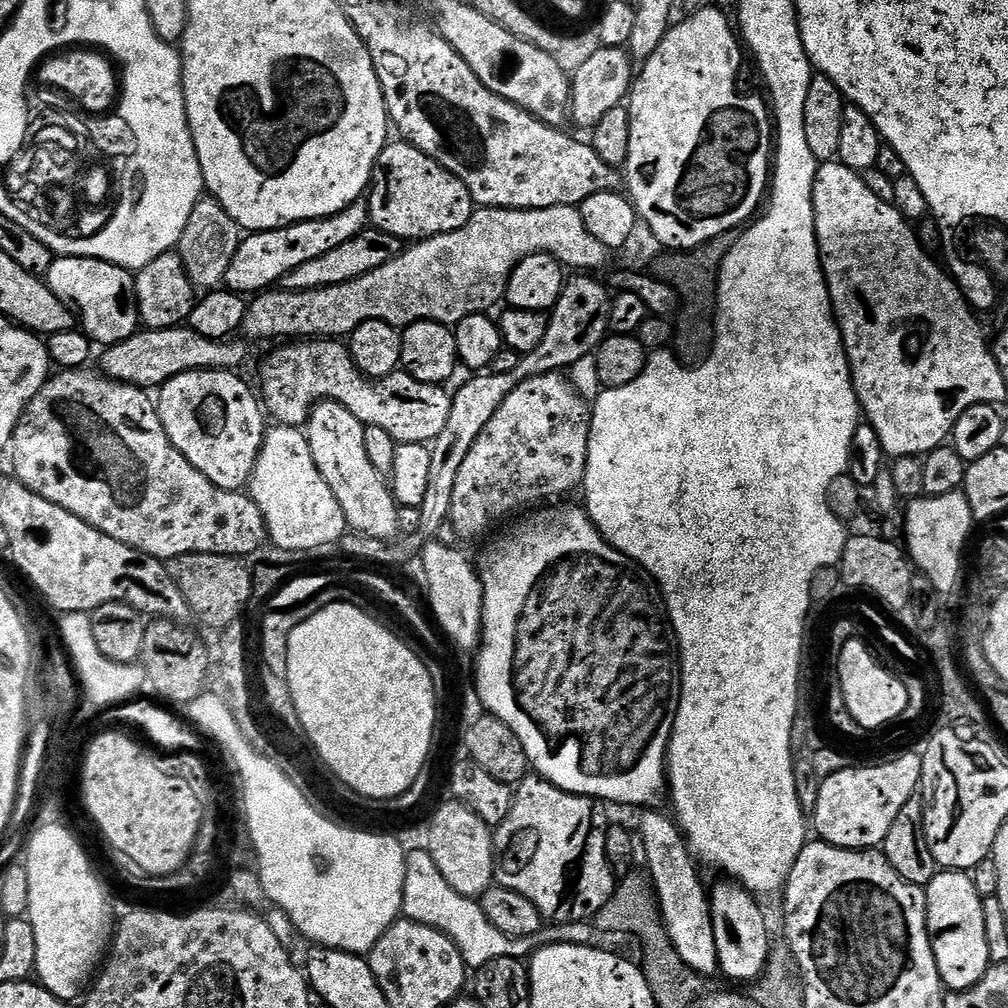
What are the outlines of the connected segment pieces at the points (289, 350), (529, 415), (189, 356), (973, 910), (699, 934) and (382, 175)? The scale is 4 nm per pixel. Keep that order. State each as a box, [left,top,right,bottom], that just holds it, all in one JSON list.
[[258,338,452,445],[448,372,592,541],[98,326,249,390],[926,870,990,992],[638,810,720,978],[367,142,474,242]]

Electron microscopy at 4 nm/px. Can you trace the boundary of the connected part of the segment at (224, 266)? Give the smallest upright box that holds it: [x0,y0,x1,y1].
[178,198,242,290]

